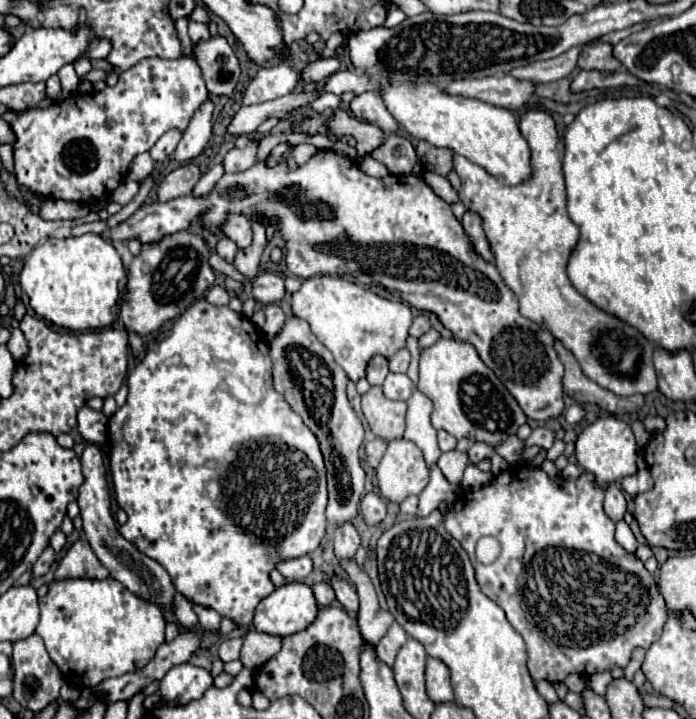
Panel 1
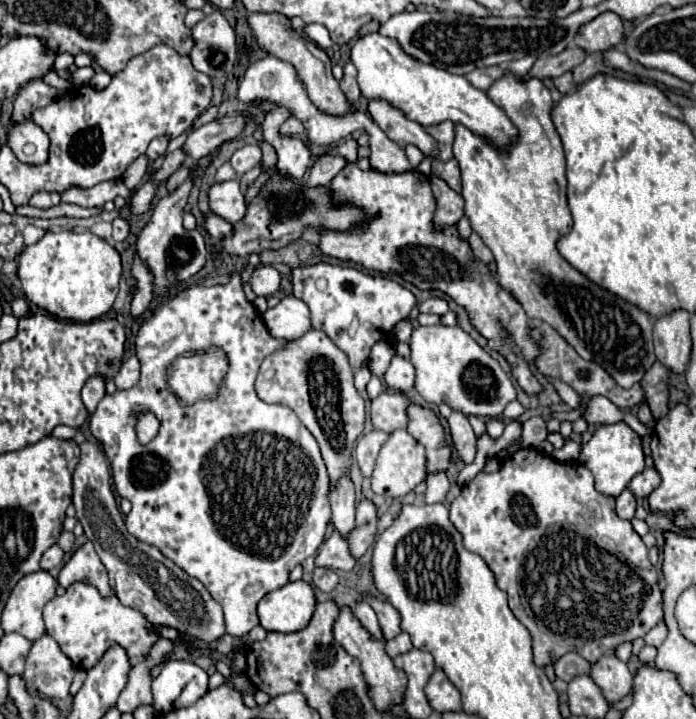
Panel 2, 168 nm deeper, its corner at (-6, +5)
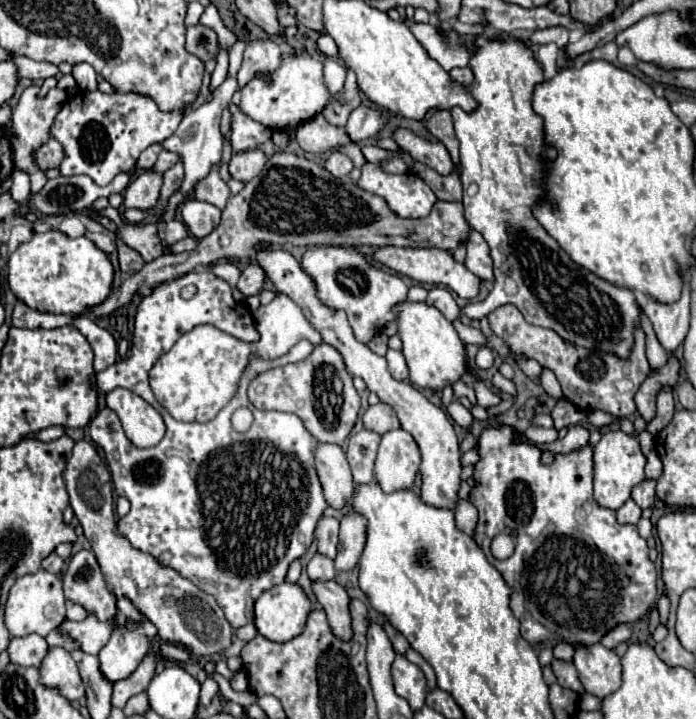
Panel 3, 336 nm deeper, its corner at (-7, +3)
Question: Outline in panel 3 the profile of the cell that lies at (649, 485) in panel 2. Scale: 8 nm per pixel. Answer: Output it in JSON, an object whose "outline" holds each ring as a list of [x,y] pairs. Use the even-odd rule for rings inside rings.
{"outline":[[[645,478],[643,482],[639,482],[639,484],[633,488],[631,498],[637,502],[639,508],[651,508],[653,502],[655,502],[655,480]]]}

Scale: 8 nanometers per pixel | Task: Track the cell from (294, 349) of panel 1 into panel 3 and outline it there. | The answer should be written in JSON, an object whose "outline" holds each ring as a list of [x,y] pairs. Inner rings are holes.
{"outline":[[[325,342],[315,346],[305,360],[267,370],[253,378],[249,386],[249,400],[259,410],[297,414],[317,442],[333,442],[339,446],[351,434],[361,408],[361,398],[353,386],[351,374],[345,370],[341,354]]]}

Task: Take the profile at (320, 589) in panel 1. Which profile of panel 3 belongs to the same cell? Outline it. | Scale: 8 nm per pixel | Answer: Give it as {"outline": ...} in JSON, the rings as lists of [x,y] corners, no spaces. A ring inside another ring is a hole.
{"outline":[[[315,554],[311,558],[311,562],[307,564],[307,574],[311,580],[315,582],[327,582],[327,580],[333,580],[335,578],[335,566],[333,566],[333,560],[327,558],[327,556],[321,556],[321,554]]]}

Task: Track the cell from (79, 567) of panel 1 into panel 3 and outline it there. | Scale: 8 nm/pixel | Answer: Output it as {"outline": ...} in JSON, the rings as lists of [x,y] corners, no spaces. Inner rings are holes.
{"outline":[[[91,550],[77,552],[63,572],[65,598],[81,604],[99,620],[111,620],[117,614],[117,598],[109,594],[95,554]]]}

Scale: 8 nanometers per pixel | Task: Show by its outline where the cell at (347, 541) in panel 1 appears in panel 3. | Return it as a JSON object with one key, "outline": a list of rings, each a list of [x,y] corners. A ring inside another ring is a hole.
{"outline":[[[317,444],[315,466],[327,504],[335,510],[341,510],[345,504],[351,502],[355,490],[343,448],[335,444]]]}

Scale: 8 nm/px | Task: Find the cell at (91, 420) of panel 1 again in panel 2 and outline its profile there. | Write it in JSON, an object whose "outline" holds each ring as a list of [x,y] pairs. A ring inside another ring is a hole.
{"outline":[[[92,376],[84,388],[82,388],[82,400],[86,410],[92,414],[96,410],[96,404],[104,398],[106,394],[106,380],[102,376]]]}

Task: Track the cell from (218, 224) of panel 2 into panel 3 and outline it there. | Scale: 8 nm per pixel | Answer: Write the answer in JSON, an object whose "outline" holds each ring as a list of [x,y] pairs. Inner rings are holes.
{"outline":[[[187,200],[181,206],[181,214],[183,214],[183,222],[187,224],[189,232],[197,238],[205,238],[221,222],[221,210],[201,200]]]}

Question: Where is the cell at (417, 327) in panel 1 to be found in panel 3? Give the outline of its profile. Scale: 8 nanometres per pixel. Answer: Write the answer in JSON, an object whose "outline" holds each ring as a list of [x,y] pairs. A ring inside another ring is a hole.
{"outline":[[[433,288],[433,290],[429,290],[427,304],[435,306],[447,320],[459,318],[459,306],[455,304],[453,296],[445,288]]]}

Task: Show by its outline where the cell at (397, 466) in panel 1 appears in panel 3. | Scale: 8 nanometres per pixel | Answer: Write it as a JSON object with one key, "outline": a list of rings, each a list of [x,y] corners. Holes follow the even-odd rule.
{"outline":[[[391,430],[383,436],[375,460],[375,478],[381,490],[409,490],[419,474],[421,452],[405,430]]]}

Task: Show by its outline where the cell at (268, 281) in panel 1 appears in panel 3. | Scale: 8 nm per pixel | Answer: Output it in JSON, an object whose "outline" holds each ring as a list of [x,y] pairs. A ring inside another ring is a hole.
{"outline":[[[249,264],[243,272],[241,272],[241,278],[239,278],[239,290],[245,294],[245,296],[255,296],[263,290],[263,282],[265,282],[265,270],[261,270],[261,266],[257,264]]]}

